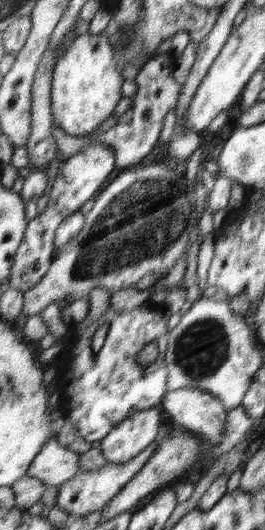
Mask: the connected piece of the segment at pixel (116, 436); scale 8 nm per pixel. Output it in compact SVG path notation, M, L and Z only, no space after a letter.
M160 409L137 410L101 440L103 458L111 464L124 464L134 460L159 433Z

